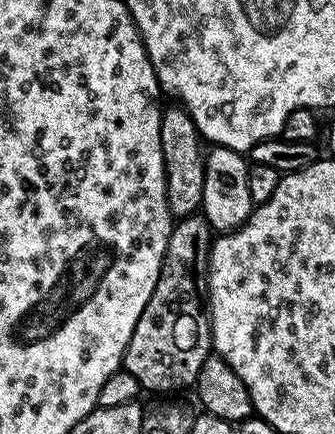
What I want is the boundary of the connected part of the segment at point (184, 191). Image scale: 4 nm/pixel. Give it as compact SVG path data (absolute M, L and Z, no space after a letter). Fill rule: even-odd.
M165 106L160 117L160 140L162 141L162 157L166 173L166 193L168 208L177 220L187 215L197 214L202 208L202 185L206 181L204 157L206 143L200 131L194 125L190 113L183 106Z

